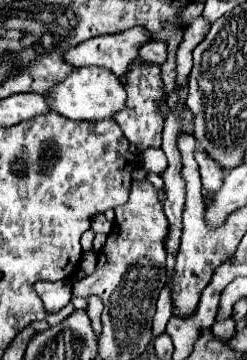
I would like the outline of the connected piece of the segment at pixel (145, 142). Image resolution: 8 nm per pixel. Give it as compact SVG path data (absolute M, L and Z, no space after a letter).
M134 64L126 78L126 92L128 100L124 110L120 110L114 120L120 124L124 136L130 140L130 150L134 154L144 152L146 148L160 148L162 143L162 131L164 120L158 112L156 102L162 98L162 80L160 80L160 68L156 64Z

